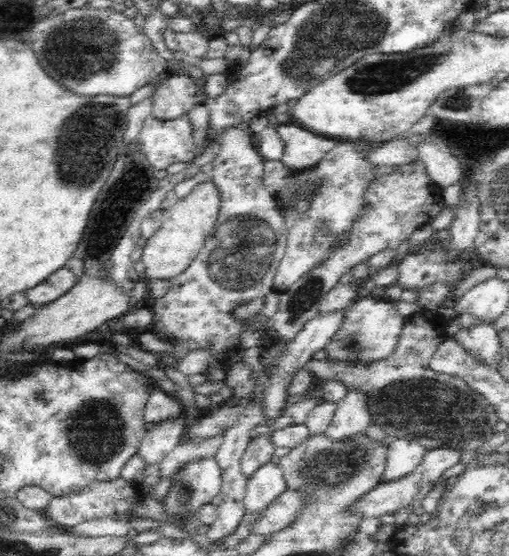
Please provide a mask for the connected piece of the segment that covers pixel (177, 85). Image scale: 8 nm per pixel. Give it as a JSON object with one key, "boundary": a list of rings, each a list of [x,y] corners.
{"boundary":[[[180,69],[167,70],[168,76],[156,86],[150,116],[159,121],[174,121],[197,104],[205,104],[204,87],[196,85]]]}

